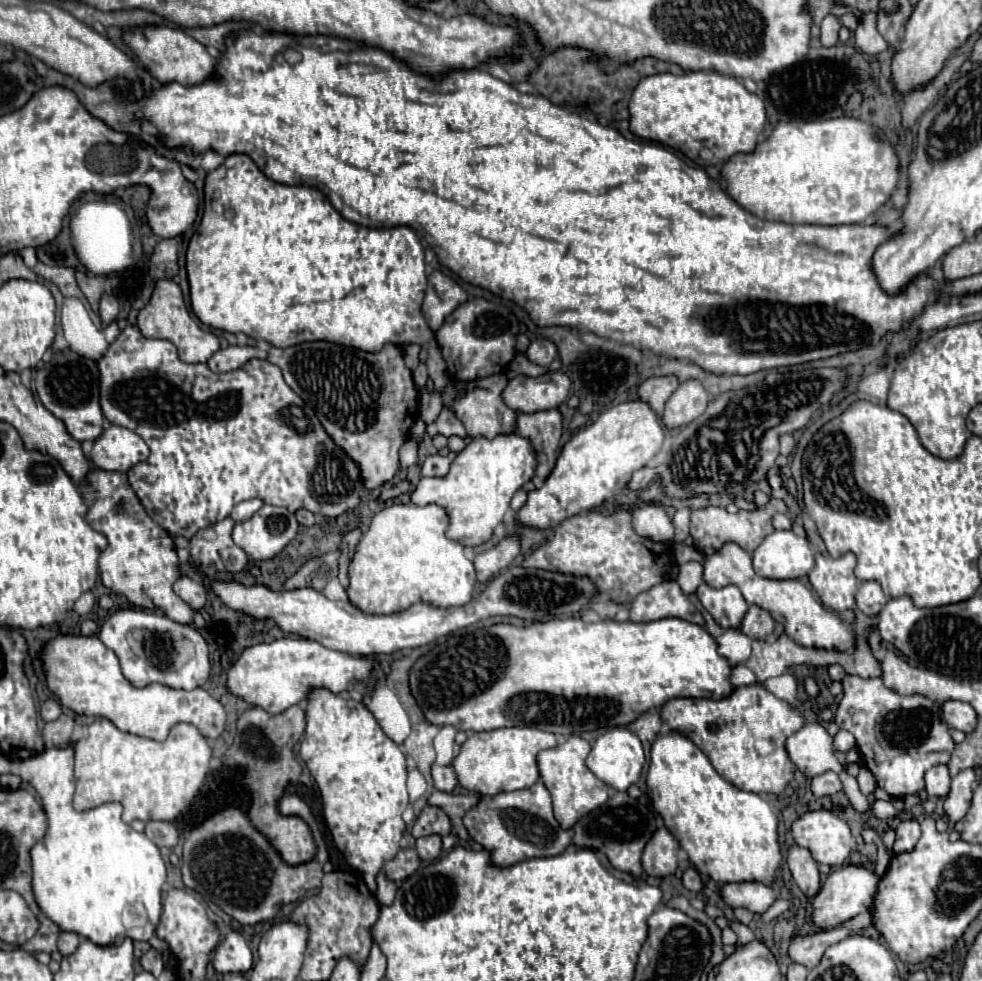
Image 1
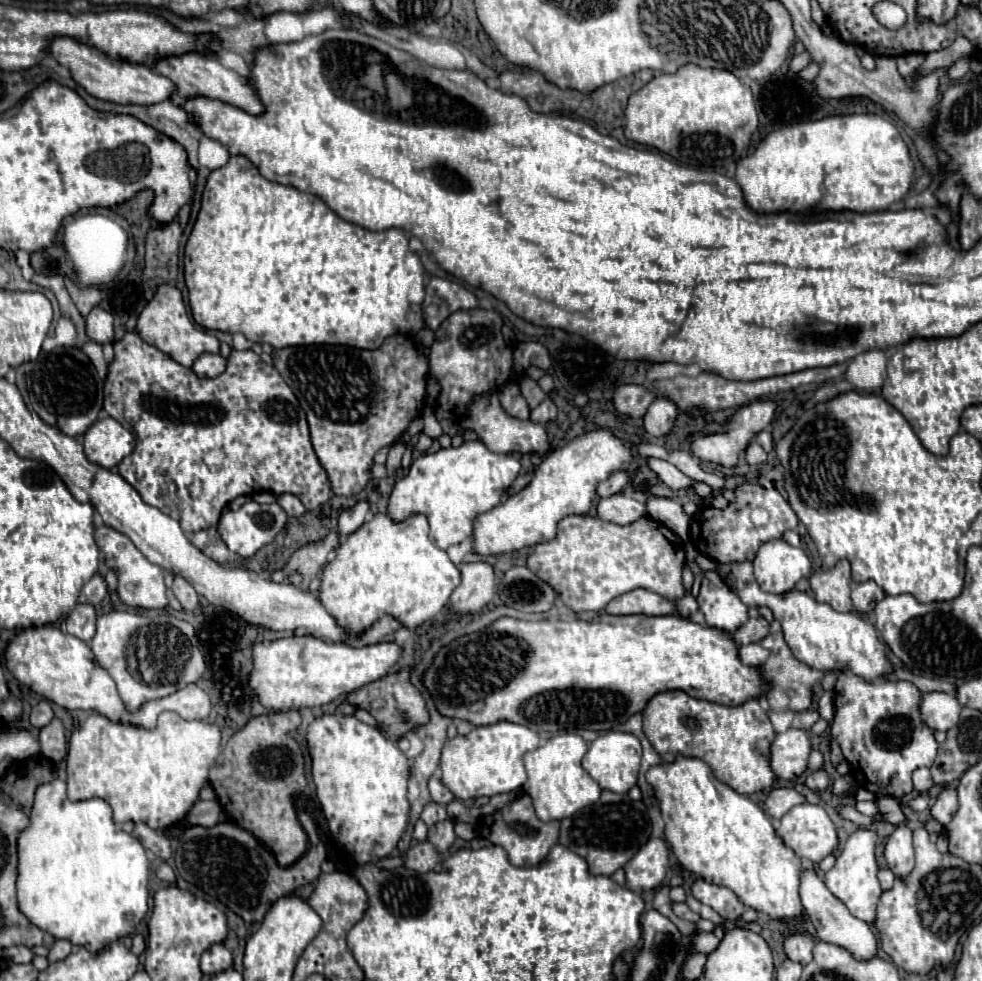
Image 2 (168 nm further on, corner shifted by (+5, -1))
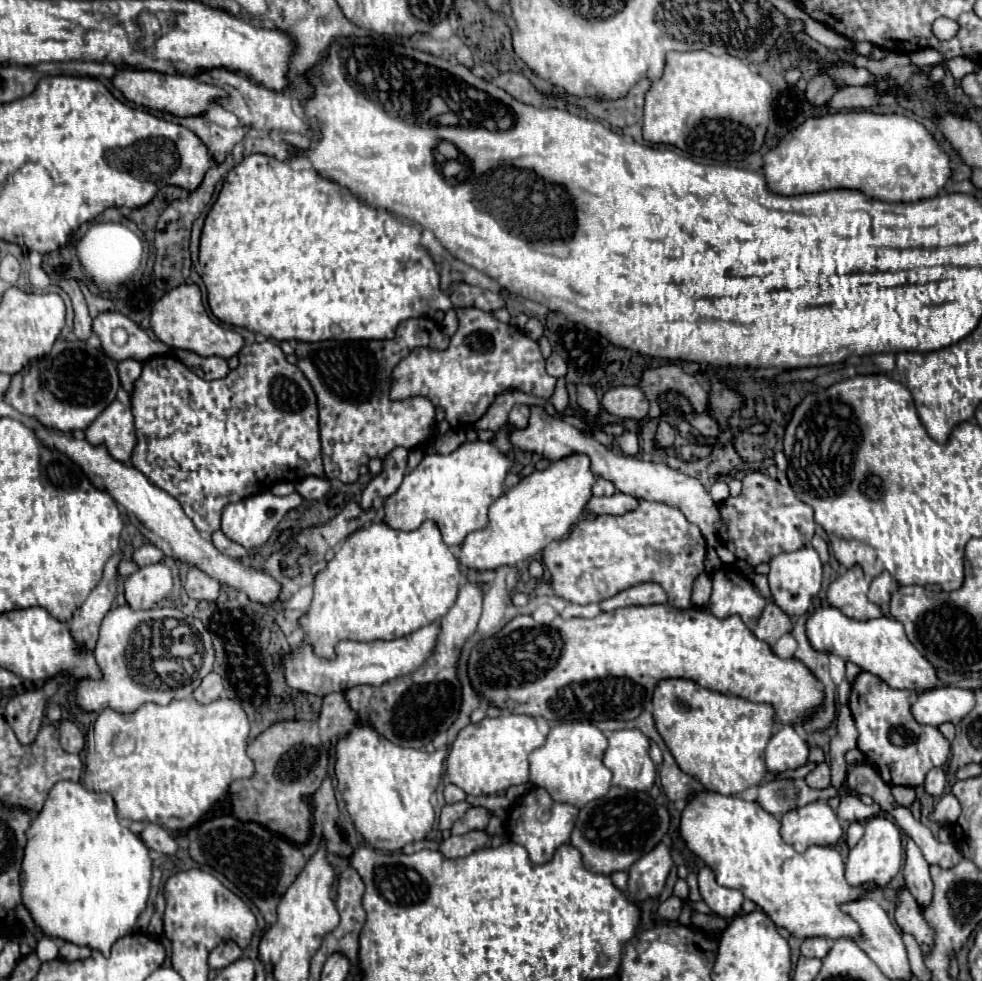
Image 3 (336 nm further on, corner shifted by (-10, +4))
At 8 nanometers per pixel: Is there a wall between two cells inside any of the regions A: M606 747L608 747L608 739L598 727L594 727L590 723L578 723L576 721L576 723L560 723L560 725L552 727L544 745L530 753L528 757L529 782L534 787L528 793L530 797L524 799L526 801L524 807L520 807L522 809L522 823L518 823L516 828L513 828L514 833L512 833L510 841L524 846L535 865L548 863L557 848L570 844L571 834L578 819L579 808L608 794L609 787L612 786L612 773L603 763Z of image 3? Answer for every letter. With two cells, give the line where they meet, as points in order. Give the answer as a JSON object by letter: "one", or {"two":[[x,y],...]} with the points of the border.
{"A":{"two":[[534,786],[541,786],[558,802],[567,802],[578,808]]}}

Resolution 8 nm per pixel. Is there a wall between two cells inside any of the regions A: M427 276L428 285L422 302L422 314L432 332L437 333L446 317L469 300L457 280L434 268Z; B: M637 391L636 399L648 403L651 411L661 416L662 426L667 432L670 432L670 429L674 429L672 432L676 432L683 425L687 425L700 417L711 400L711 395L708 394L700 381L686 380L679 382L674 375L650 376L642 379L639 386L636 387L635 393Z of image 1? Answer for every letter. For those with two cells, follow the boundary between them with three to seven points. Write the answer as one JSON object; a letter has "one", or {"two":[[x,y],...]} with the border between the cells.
{"A":"one","B":{"two":[[679,382],[673,393],[665,401],[661,415]]}}

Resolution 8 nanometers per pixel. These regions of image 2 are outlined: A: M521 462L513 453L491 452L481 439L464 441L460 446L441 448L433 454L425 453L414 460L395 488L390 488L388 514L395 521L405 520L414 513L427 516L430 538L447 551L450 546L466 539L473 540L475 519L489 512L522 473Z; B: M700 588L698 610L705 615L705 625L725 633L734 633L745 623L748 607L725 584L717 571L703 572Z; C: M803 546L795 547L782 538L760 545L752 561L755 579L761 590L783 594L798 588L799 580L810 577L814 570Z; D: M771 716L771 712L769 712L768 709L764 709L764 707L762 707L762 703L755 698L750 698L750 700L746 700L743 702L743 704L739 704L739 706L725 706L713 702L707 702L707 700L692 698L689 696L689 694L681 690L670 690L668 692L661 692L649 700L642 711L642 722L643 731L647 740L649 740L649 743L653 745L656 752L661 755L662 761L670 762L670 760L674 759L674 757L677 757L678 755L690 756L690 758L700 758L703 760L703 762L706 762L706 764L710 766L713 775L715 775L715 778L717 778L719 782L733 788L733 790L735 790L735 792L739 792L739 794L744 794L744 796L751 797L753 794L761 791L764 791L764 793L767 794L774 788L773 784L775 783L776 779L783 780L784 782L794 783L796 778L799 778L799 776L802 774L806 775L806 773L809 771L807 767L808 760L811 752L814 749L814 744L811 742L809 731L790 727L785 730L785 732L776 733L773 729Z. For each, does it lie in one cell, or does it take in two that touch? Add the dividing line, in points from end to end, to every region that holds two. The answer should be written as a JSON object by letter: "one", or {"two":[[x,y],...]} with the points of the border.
{"A":"one","B":"one","C":"one","D":{"two":[[777,733],[770,745],[769,757],[770,767],[776,778]]}}

